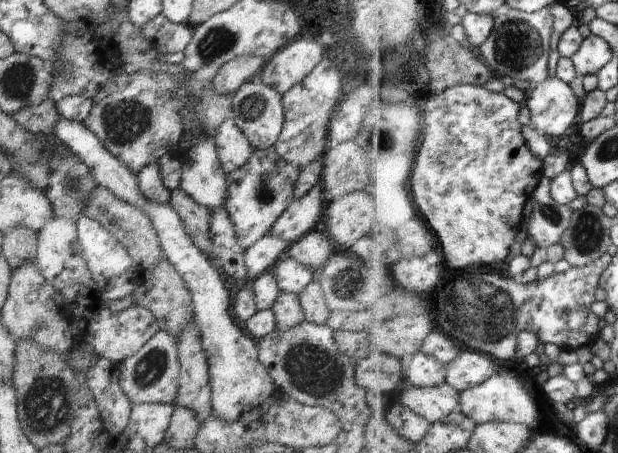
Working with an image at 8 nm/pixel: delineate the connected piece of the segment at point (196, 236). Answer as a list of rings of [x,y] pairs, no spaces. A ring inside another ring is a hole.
[[[180,187],[170,191],[169,205],[180,217],[190,240],[209,257],[212,234],[210,234],[210,209],[198,204]]]

